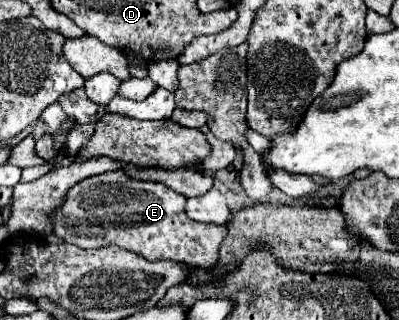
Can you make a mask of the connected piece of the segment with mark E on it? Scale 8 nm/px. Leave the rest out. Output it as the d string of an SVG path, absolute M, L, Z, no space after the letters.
M108 171L76 183L54 215L52 227L66 243L74 243L82 249L118 245L146 259L170 259L214 271L228 225L196 223L188 219L184 205L186 197L162 183L130 179L124 171Z

